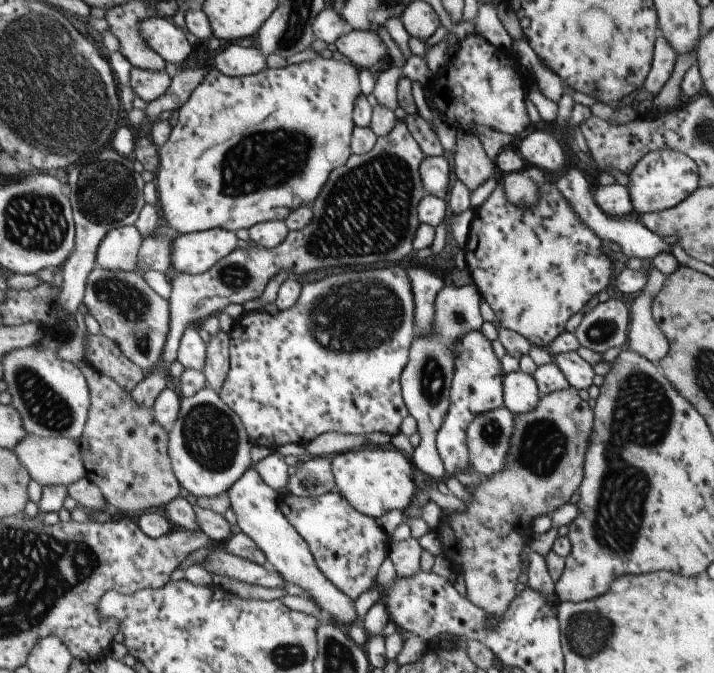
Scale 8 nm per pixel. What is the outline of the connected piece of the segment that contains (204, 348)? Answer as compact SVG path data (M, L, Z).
M190 325L180 340L178 361L185 369L203 371L208 360L208 344L203 342L198 328Z

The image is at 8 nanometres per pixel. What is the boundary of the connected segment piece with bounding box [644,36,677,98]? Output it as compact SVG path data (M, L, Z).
M657 36L656 53L653 56L652 71L645 80L645 91L652 94L652 98L659 93L671 75L677 54L667 46L663 36Z

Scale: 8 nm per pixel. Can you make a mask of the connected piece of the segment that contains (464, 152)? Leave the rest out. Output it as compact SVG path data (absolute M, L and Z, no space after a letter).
M457 131L456 153L454 155L455 175L471 192L487 182L499 171L495 158L489 158L481 140L472 132Z

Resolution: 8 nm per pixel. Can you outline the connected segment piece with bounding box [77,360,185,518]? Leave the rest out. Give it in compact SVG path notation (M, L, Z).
M86 360L77 363L88 378L91 389L91 408L89 408L88 424L85 426L83 436L78 441L81 448L81 456L85 460L85 474L88 480L97 484L103 492L103 496L109 502L110 511L115 515L141 514L151 508L168 507L173 500L184 495L184 490L174 472L171 456L169 456L169 430L155 419L152 409L143 408L133 400L133 394L113 380L101 374L99 370L92 367Z

